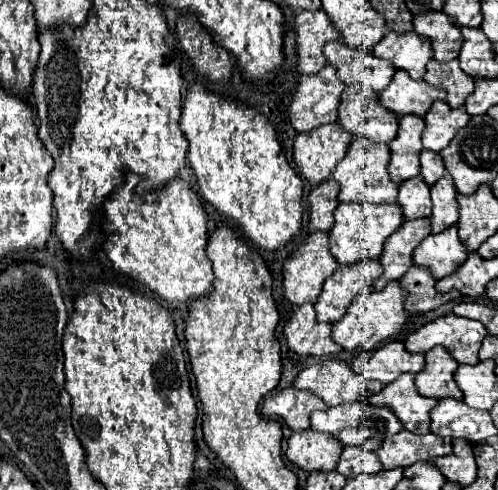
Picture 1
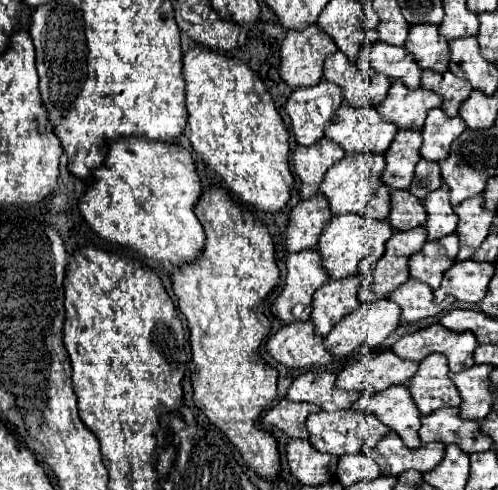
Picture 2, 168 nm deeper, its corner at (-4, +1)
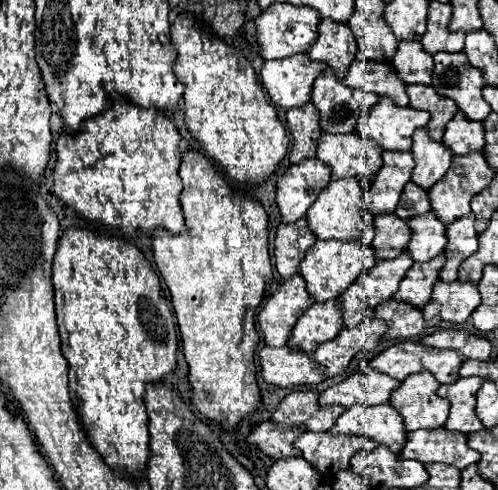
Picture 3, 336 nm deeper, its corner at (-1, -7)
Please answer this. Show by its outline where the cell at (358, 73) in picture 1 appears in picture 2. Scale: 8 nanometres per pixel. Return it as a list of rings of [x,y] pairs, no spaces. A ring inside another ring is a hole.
[[[334,52],[324,64],[324,80],[342,88],[344,102],[352,108],[376,108],[388,94],[390,80],[372,70],[360,72],[344,52]]]

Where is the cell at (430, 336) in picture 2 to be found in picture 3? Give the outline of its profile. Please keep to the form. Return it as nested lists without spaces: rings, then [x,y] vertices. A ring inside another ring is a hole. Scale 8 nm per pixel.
[[[405,340],[385,348],[369,362],[369,366],[397,380],[405,380],[409,374],[429,370],[441,384],[453,384],[453,380],[459,378],[461,362],[463,358],[459,352],[429,348],[421,342]]]

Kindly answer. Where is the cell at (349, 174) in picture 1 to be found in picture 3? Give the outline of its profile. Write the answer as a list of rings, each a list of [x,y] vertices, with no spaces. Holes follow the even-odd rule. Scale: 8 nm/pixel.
[[[331,180],[329,186],[317,196],[313,206],[307,210],[307,222],[313,234],[321,240],[351,240],[359,238],[365,228],[365,192],[359,180]]]

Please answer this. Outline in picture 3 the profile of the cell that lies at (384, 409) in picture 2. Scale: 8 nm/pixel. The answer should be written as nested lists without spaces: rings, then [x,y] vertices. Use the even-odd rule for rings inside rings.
[[[389,402],[379,406],[353,406],[345,410],[337,418],[331,432],[367,436],[379,444],[389,446],[393,454],[401,454],[401,448],[407,440],[401,414]]]

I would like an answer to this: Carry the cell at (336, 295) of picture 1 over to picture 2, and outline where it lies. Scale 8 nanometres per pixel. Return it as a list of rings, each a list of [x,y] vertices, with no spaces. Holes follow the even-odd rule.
[[[354,274],[348,280],[328,280],[320,290],[314,292],[310,320],[318,336],[324,338],[338,324],[340,318],[356,310],[356,306],[360,304],[358,302],[360,282],[362,276]]]

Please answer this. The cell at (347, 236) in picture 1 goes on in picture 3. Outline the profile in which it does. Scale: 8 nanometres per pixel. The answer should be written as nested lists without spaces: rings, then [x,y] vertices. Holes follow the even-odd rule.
[[[359,238],[349,240],[349,242],[339,242],[339,240],[317,240],[309,250],[307,256],[301,262],[301,276],[307,282],[309,294],[317,302],[325,302],[331,298],[339,298],[343,290],[365,270],[373,268],[377,264],[377,258],[373,256],[373,248],[365,246]]]

